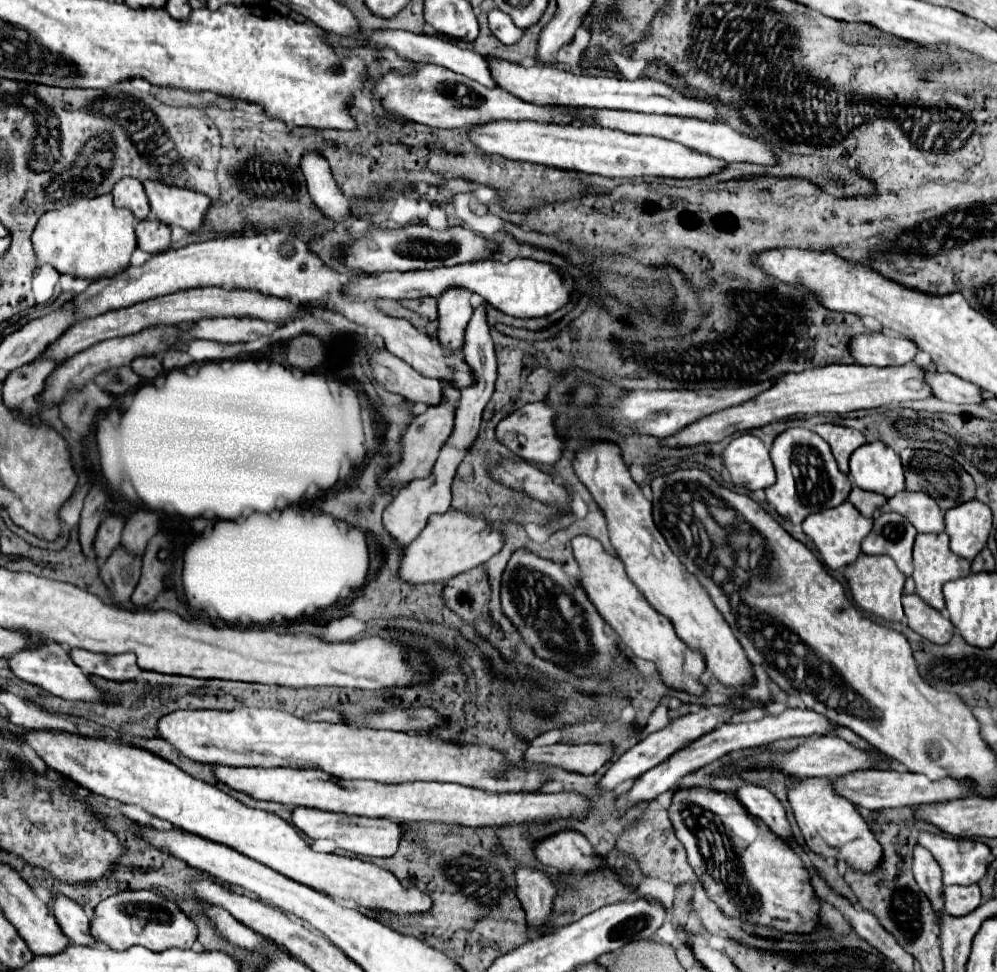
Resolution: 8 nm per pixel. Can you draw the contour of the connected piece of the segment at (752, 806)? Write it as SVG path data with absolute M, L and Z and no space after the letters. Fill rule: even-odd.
M743 783L735 795L743 803L743 807L751 815L765 821L775 835L779 835L783 839L787 839L791 835L791 827L787 823L785 809L781 807L779 799L769 789L755 785L755 783Z

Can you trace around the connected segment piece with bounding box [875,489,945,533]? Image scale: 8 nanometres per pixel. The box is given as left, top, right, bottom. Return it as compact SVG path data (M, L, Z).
M907 489L899 491L897 495L893 495L891 499L887 499L885 507L881 507L875 517L895 511L899 515L903 515L905 519L911 521L911 525L919 531L919 533L941 533L945 529L943 523L943 513L939 511L937 503L933 503L933 499L929 499L929 495L925 493L911 493Z

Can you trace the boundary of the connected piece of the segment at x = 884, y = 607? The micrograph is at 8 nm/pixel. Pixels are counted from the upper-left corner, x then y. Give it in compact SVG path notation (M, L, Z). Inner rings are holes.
M861 553L855 563L845 567L845 579L851 587L853 601L857 603L859 609L873 613L891 623L903 621L905 615L903 615L903 607L901 607L901 591L905 585L905 575L897 569L897 565L893 563L893 559L889 559L889 555L871 557L871 555Z

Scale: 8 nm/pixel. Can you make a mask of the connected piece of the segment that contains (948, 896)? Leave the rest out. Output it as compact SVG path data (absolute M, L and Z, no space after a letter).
M949 885L943 889L943 911L949 915L967 915L981 903L981 893L977 885L960 886Z

